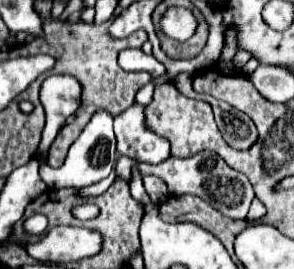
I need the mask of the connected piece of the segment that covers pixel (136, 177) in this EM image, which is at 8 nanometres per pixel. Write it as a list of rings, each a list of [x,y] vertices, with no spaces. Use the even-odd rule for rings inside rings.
[[[133,166],[131,168],[131,196],[135,198],[135,200],[139,200],[139,202],[143,202],[143,204],[149,204],[151,200],[149,200],[149,196],[147,196],[147,192],[145,192],[145,188],[143,188],[143,182],[141,182],[141,172],[139,172],[139,168],[137,166]]]

